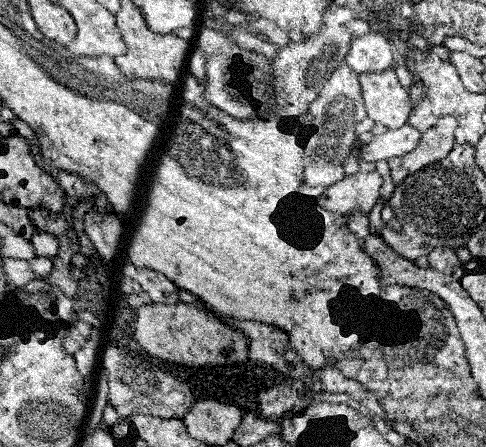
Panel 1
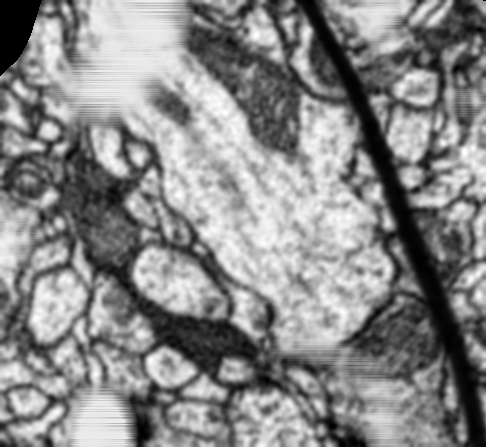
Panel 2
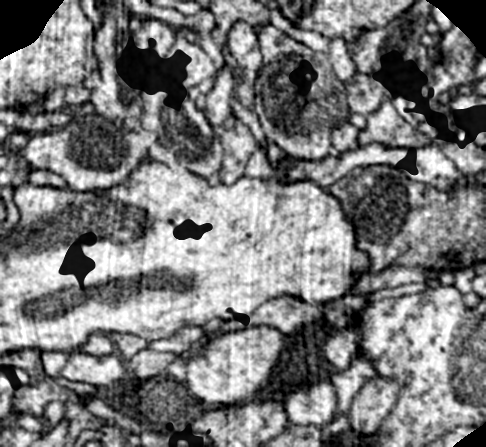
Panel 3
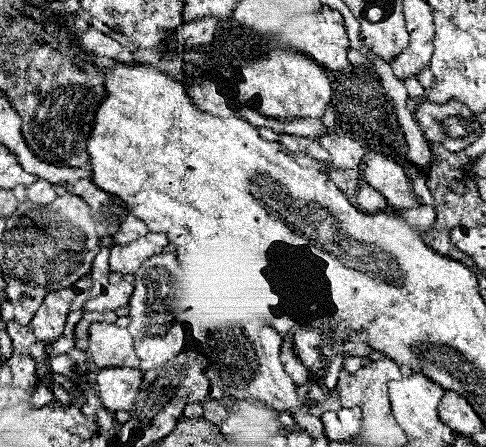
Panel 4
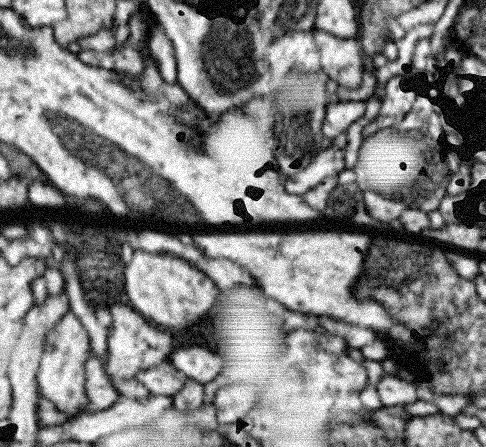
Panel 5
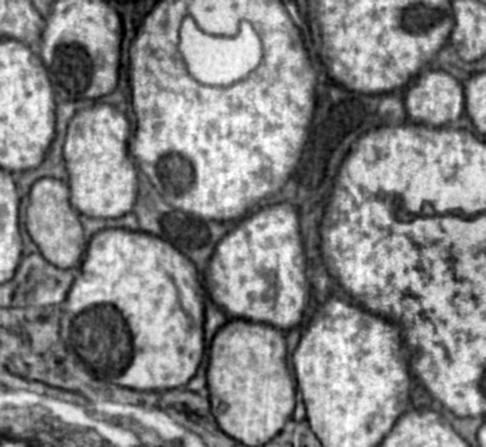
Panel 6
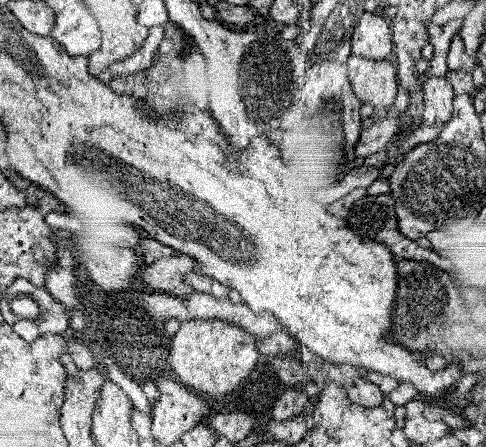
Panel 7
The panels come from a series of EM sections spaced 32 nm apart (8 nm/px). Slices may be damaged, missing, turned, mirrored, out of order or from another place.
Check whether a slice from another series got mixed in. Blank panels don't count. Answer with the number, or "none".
6

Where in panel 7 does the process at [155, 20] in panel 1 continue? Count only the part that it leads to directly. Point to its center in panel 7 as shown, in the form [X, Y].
[153, 12]

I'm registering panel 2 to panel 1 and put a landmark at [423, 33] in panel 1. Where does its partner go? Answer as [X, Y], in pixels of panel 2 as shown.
[479, 83]

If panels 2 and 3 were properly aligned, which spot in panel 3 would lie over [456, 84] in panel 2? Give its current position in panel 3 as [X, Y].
[163, 7]

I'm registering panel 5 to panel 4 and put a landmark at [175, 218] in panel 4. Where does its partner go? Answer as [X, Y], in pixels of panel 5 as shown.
[276, 206]

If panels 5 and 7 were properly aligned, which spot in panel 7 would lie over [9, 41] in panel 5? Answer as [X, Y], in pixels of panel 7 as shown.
[47, 73]

